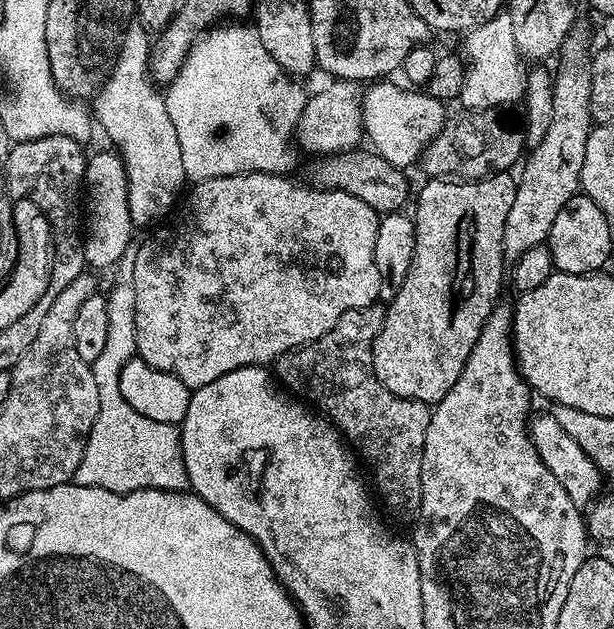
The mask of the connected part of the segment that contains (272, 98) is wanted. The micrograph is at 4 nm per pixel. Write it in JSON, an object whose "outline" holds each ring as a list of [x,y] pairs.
{"outline":[[[232,21],[205,31],[190,49],[182,69],[163,92],[166,111],[178,133],[185,177],[192,185],[214,177],[247,175],[249,171],[287,176],[288,170],[296,163],[294,136],[302,109],[308,103],[309,92],[303,91],[296,84],[299,82],[286,74],[270,53],[266,53],[266,45],[262,45],[255,26],[240,25]]]}

